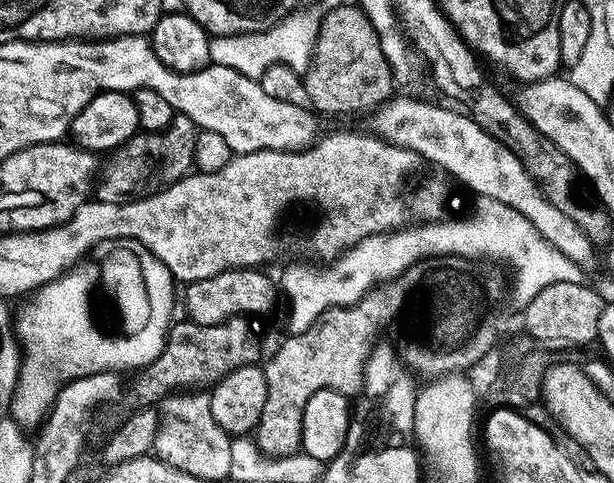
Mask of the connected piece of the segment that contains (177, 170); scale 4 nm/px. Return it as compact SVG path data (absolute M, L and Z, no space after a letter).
M185 117L157 133L134 135L117 148L116 156L119 158L111 167L101 172L100 182L96 187L97 202L128 203L132 199L147 199L155 188L170 187L191 174L192 164L195 162L195 138L194 122Z

